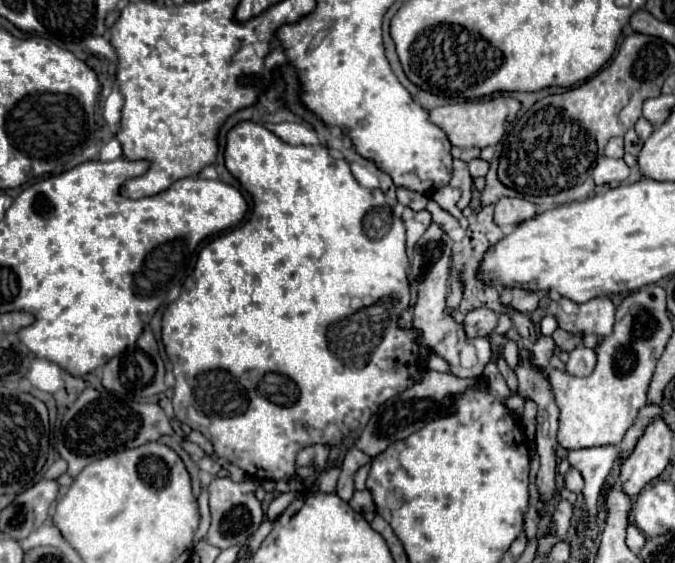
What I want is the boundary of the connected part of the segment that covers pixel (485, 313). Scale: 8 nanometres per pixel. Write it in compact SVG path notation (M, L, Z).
M474 309L468 315L464 315L462 325L466 331L466 337L488 337L498 323L498 315L490 309Z

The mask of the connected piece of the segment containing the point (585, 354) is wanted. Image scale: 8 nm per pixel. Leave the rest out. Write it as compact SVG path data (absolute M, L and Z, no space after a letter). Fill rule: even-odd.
M578 345L574 351L570 351L566 371L576 377L586 377L594 371L594 365L596 365L596 351Z

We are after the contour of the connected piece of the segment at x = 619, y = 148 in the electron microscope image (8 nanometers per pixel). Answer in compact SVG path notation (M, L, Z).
M622 137L610 139L608 145L604 147L604 155L606 155L606 157L622 157L622 155L624 155L624 143L622 143Z

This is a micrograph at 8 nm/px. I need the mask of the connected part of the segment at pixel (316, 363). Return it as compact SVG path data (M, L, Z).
M242 121L234 125L226 135L224 165L240 181L240 185L250 193L254 201L254 209L250 219L244 225L214 237L208 245L202 247L202 251L198 253L194 271L190 273L190 277L186 277L180 297L168 305L162 317L162 343L168 359L174 365L174 377L176 377L172 405L174 405L176 417L182 423L190 425L192 429L200 431L206 439L212 441L214 453L218 459L226 459L238 465L252 479L286 479L296 473L296 453L300 449L314 443L336 445L344 437L350 437L352 431L362 431L370 415L386 399L414 385L424 373L424 357L428 355L428 349L418 345L416 341L418 333L414 329L402 331L396 325L396 315L408 307L408 299L410 299L408 279L406 279L406 267L408 267L406 229L402 219L392 215L392 209L386 205L384 193L380 189L362 187L350 173L348 163L344 159L332 159L324 145L288 145L288 143L282 143L266 127L252 121Z

